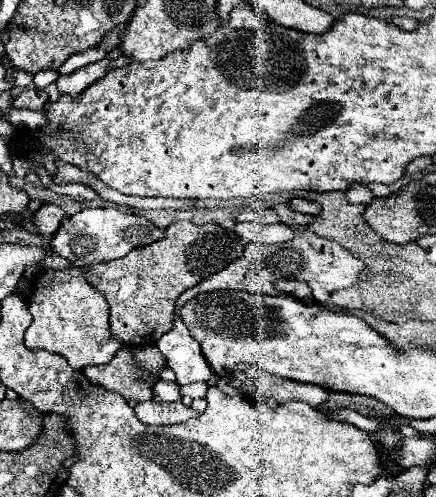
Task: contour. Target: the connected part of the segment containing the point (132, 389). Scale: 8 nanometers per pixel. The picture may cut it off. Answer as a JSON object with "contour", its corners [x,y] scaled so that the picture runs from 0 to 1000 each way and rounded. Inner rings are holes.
{"contour":[[[280,696],[243,736],[197,736],[193,753],[206,769],[312,809],[349,805],[349,781],[367,765],[367,757],[344,761],[307,728],[303,700],[294,696]]]}

